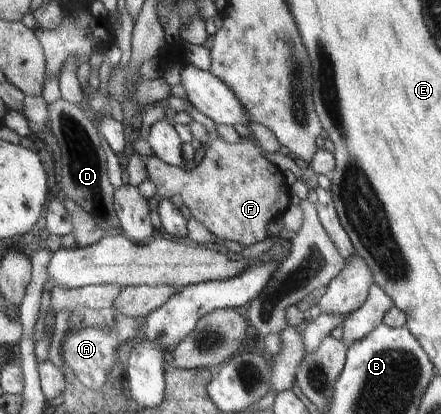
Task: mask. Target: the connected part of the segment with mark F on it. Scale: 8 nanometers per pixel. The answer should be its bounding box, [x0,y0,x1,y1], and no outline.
[144,122,291,247]

